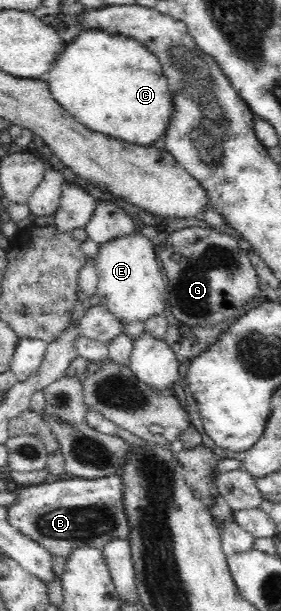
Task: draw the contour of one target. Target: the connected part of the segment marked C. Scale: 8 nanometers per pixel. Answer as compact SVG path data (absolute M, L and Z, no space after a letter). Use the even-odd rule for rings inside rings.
M83 29L71 43L64 46L43 80L47 82L53 99L87 130L143 147L153 147L168 131L173 107L162 65L147 47L126 35Z

